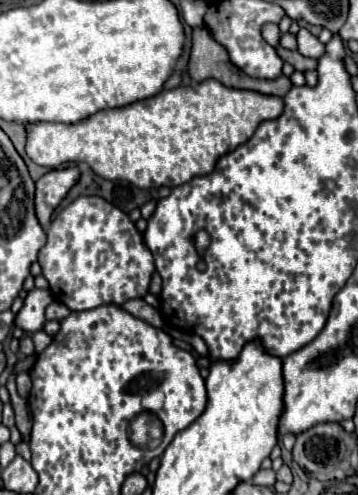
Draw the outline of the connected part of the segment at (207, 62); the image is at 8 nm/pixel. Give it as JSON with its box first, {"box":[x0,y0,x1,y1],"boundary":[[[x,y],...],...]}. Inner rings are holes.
{"box":[189,28,293,98],"boundary":[[[193,28],[193,50],[191,50],[191,62],[189,62],[189,76],[191,76],[193,80],[203,82],[203,80],[207,80],[207,78],[215,78],[215,80],[223,82],[223,84],[229,86],[229,88],[255,90],[255,92],[259,92],[259,94],[279,96],[279,98],[283,98],[283,96],[289,92],[289,88],[293,86],[287,76],[277,76],[275,80],[261,80],[261,78],[251,78],[251,76],[243,74],[239,68],[237,68],[237,70],[233,70],[233,68],[235,68],[235,66],[231,64],[227,50],[225,50],[219,42],[215,42],[213,38],[209,38],[207,28]]]}

